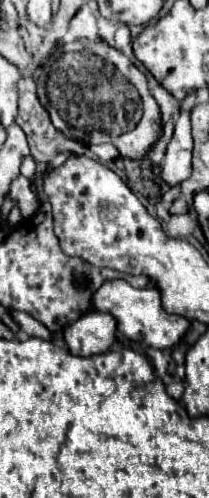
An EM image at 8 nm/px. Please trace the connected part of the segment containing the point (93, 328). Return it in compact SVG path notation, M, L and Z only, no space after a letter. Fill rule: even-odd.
M91 311L65 327L65 343L79 357L99 355L117 341L117 321L111 313Z

